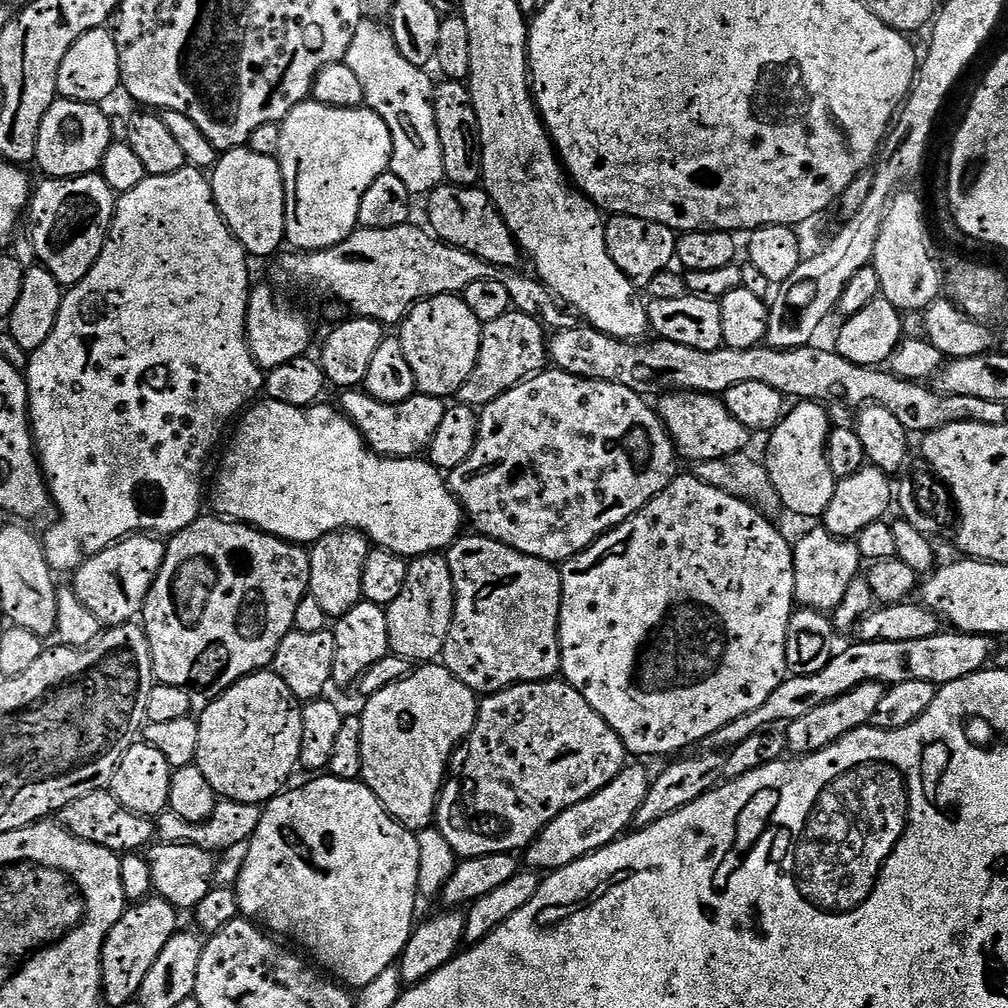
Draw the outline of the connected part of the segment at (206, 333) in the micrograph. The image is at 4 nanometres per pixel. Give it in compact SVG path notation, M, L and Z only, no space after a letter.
M185 166L174 174L145 175L141 184L117 199L112 227L99 252L100 257L91 261L88 273L65 291L68 293L60 300L60 308L54 314L47 338L29 355L32 357L26 367L28 418L32 425L34 447L40 461L40 471L44 473L45 481L50 482L51 503L60 511L60 521L42 536L45 558L57 573L71 573L95 552L100 552L129 534L175 534L200 519L204 463L215 450L224 432L224 424L231 425L261 395L266 379L261 365L252 357L252 349L248 347L250 260L222 218L214 203L209 177L201 169Z

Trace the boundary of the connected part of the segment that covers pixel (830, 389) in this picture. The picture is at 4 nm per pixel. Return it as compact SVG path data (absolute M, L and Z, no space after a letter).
M656 338L653 341L653 344L636 352L641 366L652 372L673 372L680 383L677 385L684 390L722 394L738 382L766 382L766 386L774 386L781 396L797 396L795 399L800 402L839 402L847 406L877 404L894 414L894 418L898 418L898 422L902 422L902 426L912 434L934 432L946 424L978 424L984 420L984 400L969 396L945 396L931 387L928 389L923 383L904 380L890 370L859 363L835 350L827 352L817 346L794 349L757 346L734 350L721 346L716 352L703 352L669 340Z

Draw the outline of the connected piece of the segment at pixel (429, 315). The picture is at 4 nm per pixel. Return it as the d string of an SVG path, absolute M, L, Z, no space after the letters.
M456 294L428 296L408 309L398 331L406 362L410 362L410 370L414 370L417 389L425 396L455 397L478 360L482 321L474 314L474 310L470 310L470 306L466 306L466 302Z

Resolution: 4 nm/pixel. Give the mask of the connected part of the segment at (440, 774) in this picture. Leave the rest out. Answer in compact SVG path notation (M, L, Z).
M428 662L417 668L420 669L418 669L417 672L410 673L405 680L396 680L393 684L388 684L385 688L378 689L377 692L365 702L364 713L360 716L360 773L358 773L358 776L362 783L379 798L382 802L382 806L391 816L395 816L397 820L407 822L409 825L418 824L417 826L420 826L425 823L423 820L426 819L427 816L429 819L430 811L433 809L438 799L438 793L446 779L450 757L453 755L454 749L465 739L466 734L472 731L472 727L476 721L478 696L471 688L467 688L449 668L445 668L443 663Z

